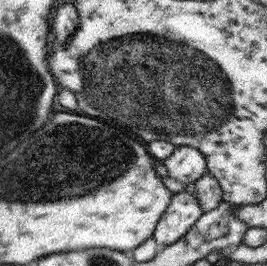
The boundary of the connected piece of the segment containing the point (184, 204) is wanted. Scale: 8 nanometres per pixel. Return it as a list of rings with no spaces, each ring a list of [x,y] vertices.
[[[185,190],[172,193],[170,204],[156,223],[153,238],[160,248],[176,242],[202,214],[196,197]]]

